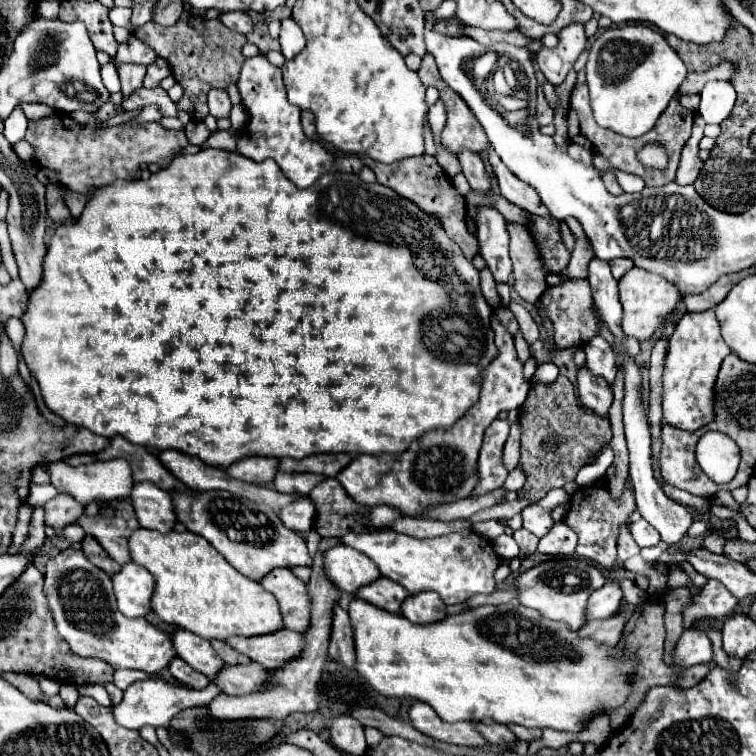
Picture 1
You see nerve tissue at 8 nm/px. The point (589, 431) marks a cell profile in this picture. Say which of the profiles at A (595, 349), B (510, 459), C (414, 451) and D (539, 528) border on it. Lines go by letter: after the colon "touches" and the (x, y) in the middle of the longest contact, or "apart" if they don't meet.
A: apart
B: touches (520, 443)
C: touches (526, 396)
D: touches (548, 492)

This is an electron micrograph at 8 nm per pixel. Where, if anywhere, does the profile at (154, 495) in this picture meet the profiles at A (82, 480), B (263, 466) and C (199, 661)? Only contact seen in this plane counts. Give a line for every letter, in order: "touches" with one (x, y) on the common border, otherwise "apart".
A: touches (131, 490)
B: apart
C: apart

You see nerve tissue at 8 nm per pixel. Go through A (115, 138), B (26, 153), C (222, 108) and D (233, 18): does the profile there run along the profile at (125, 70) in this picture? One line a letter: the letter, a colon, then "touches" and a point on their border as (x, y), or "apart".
A: apart
B: apart
C: apart
D: apart

